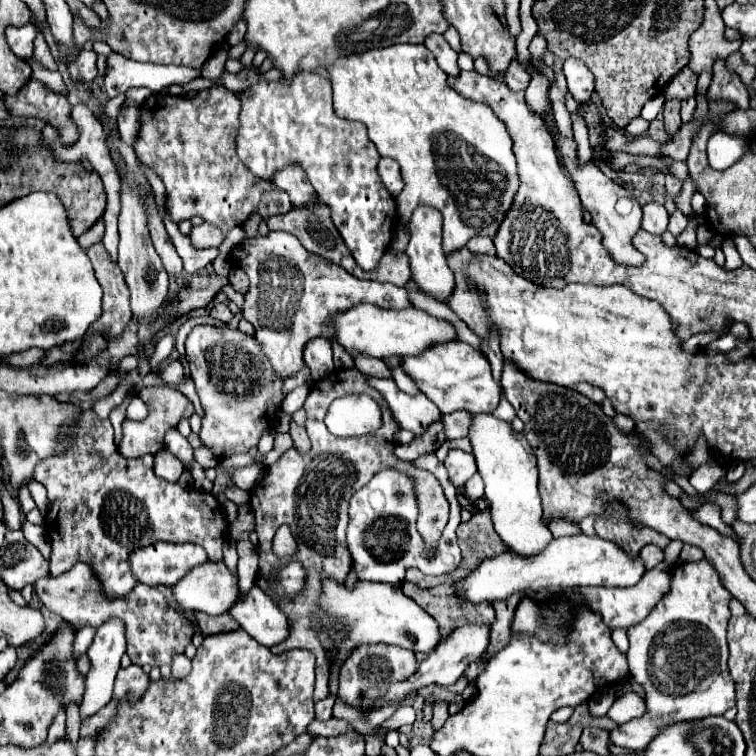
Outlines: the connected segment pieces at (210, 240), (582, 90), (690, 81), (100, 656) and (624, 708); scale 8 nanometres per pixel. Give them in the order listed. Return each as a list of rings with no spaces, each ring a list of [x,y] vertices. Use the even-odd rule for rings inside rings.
[[[202,223],[200,227],[192,229],[190,239],[192,239],[194,247],[198,247],[198,249],[220,247],[224,241],[224,233],[220,229],[214,229],[214,225],[210,225],[210,223]]]
[[[574,57],[564,61],[564,75],[568,81],[568,89],[576,101],[588,101],[594,91],[594,75],[586,65]]]
[[[684,67],[682,73],[676,73],[674,79],[670,79],[670,85],[664,89],[664,97],[668,99],[686,99],[696,93],[696,73],[690,67]]]
[[[118,619],[106,621],[102,627],[98,627],[94,641],[88,649],[88,659],[90,659],[90,671],[86,673],[86,683],[84,683],[84,697],[78,705],[80,719],[92,717],[98,713],[104,705],[110,703],[112,699],[112,689],[114,689],[114,679],[120,669],[120,659],[126,653],[126,637],[124,637],[124,623]]]
[[[626,693],[614,701],[608,711],[608,717],[617,724],[623,724],[633,718],[642,717],[646,713],[644,701],[636,693]]]

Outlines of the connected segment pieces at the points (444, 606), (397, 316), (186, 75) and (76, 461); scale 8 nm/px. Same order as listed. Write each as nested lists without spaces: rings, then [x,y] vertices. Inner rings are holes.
[[[412,583],[402,585],[402,593],[414,599],[422,609],[426,609],[436,621],[440,639],[446,639],[456,627],[474,623],[474,625],[492,625],[494,609],[489,602],[474,604],[472,601],[458,601],[454,597],[454,585],[439,585],[434,589],[418,589]]]
[[[360,303],[346,313],[340,313],[334,317],[336,337],[332,341],[340,343],[350,355],[354,353],[366,353],[378,359],[386,357],[412,357],[420,355],[426,349],[438,345],[438,343],[452,343],[458,341],[458,333],[452,323],[432,317],[422,309],[406,307],[406,309],[380,309],[370,303]]]
[[[110,53],[108,59],[106,59],[106,77],[104,77],[104,87],[108,89],[108,97],[116,97],[120,93],[124,93],[126,89],[132,89],[132,87],[148,87],[150,91],[158,93],[170,85],[184,85],[184,83],[190,83],[198,77],[202,77],[202,69],[190,69],[190,67],[184,67],[184,65],[152,65],[152,63],[140,63],[140,61],[134,61],[134,59],[126,59],[118,53]]]
[[[112,425],[90,427],[90,435],[92,441],[74,441],[74,451],[66,449],[62,455],[46,457],[34,469],[34,479],[48,489],[50,499],[50,511],[46,519],[46,533],[52,535],[50,573],[60,575],[82,561],[88,563],[94,573],[98,573],[98,579],[110,595],[126,595],[138,583],[134,573],[130,573],[130,553],[138,547],[146,547],[156,541],[196,543],[206,549],[210,561],[222,561],[222,545],[228,525],[220,511],[220,503],[212,493],[196,491],[196,495],[192,495],[190,489],[156,477],[152,471],[152,455],[138,459],[126,459],[118,455],[118,449],[112,441]]]

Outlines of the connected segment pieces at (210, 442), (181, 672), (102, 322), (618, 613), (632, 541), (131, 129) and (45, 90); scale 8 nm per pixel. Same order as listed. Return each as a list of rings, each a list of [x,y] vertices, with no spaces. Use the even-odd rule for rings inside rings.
[[[198,325],[186,339],[186,357],[190,377],[196,383],[196,391],[206,411],[200,441],[220,459],[256,447],[262,431],[276,425],[276,411],[282,403],[282,381],[274,377],[258,341],[238,329]]]
[[[186,655],[174,657],[174,661],[172,661],[172,677],[182,679],[182,677],[186,677],[188,673],[190,673],[190,659],[188,659]]]
[[[102,243],[86,249],[86,253],[94,265],[96,279],[104,289],[102,317],[90,327],[86,337],[90,337],[92,333],[104,333],[104,331],[108,331],[110,337],[116,337],[124,331],[124,327],[132,319],[130,295],[126,289],[126,281],[122,277],[122,271],[118,269],[118,265],[114,265],[110,261],[110,255]]]
[[[660,563],[656,565],[654,569],[646,571],[646,577],[642,577],[642,581],[634,587],[626,587],[626,589],[606,589],[606,587],[598,587],[598,589],[590,589],[590,587],[574,587],[570,589],[570,597],[574,595],[582,595],[588,599],[590,607],[598,613],[602,613],[602,619],[604,623],[614,629],[614,627],[620,627],[620,629],[628,629],[632,625],[636,625],[638,621],[642,621],[652,609],[654,605],[670,591],[670,567],[666,563]]]
[[[614,505],[614,513],[606,513],[606,517],[596,517],[596,521],[594,521],[594,529],[596,529],[598,537],[618,543],[630,555],[636,555],[648,543],[654,543],[662,549],[670,543],[670,539],[666,535],[650,527],[643,528],[645,529],[638,529],[636,525],[630,525],[630,521],[626,521],[626,517],[622,517],[622,509],[618,509],[618,505]]]
[[[125,103],[124,110],[118,115],[118,131],[122,141],[126,141],[128,145],[134,145],[138,137],[138,115],[140,115],[138,107],[130,107]]]
[[[30,79],[16,95],[4,97],[4,101],[12,113],[42,119],[58,129],[62,145],[70,147],[76,143],[78,129],[70,117],[72,105],[64,93],[54,93],[44,83]]]

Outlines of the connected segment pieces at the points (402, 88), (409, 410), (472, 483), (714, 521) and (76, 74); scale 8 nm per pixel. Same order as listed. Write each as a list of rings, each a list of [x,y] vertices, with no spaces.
[[[392,45],[392,47],[382,47],[382,49],[368,49],[368,51],[362,51],[362,53],[356,53],[356,55],[340,57],[332,65],[326,65],[326,69],[330,73],[330,81],[332,81],[332,89],[334,89],[334,111],[338,113],[338,117],[362,121],[368,127],[368,137],[376,145],[378,153],[382,157],[392,157],[392,159],[396,159],[400,163],[400,169],[402,169],[402,177],[404,177],[406,187],[396,197],[396,205],[398,205],[398,213],[400,213],[402,221],[408,223],[410,213],[418,205],[426,205],[426,207],[438,209],[442,213],[442,219],[444,219],[444,253],[446,255],[454,253],[454,251],[458,251],[462,247],[466,247],[466,243],[474,235],[494,237],[494,233],[498,231],[498,225],[502,223],[504,215],[512,207],[512,201],[514,201],[514,195],[516,195],[516,189],[518,189],[518,175],[516,175],[516,161],[514,161],[514,153],[512,153],[510,135],[508,135],[504,123],[492,113],[492,109],[488,105],[484,105],[484,103],[476,103],[476,101],[470,101],[470,99],[464,99],[462,95],[458,95],[446,83],[446,73],[438,67],[438,63],[434,61],[432,53],[428,53],[428,49],[424,45]]]
[[[368,377],[370,385],[376,387],[384,399],[390,405],[392,417],[394,421],[402,427],[412,431],[414,435],[424,433],[434,421],[440,419],[440,411],[438,407],[424,395],[424,393],[416,393],[416,395],[406,395],[404,391],[398,389],[398,385],[394,383],[392,377],[388,379],[376,379],[376,377]]]
[[[476,473],[470,481],[466,481],[466,493],[468,493],[468,499],[480,499],[484,497],[484,485],[482,485],[482,477]]]
[[[704,504],[694,510],[694,513],[690,511],[689,513],[702,524],[708,525],[719,531],[722,535],[732,537],[740,543],[740,539],[735,534],[732,527],[722,520],[721,509],[717,505]]]
[[[82,51],[74,65],[68,65],[68,73],[72,81],[80,81],[80,85],[92,83],[96,77],[96,53],[94,51]]]

